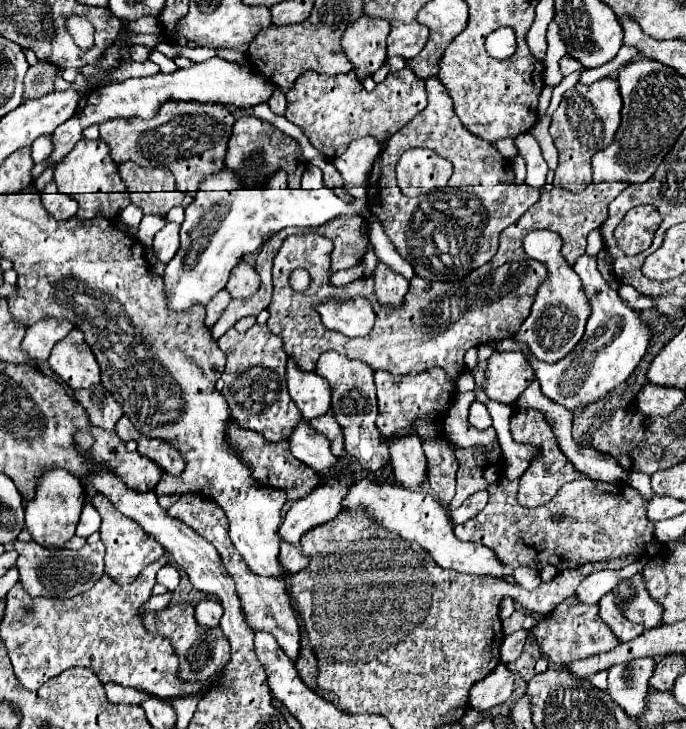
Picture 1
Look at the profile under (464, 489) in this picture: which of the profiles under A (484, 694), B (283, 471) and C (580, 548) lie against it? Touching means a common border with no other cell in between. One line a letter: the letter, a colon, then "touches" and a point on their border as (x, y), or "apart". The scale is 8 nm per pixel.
A: apart
B: apart
C: touches (492, 483)

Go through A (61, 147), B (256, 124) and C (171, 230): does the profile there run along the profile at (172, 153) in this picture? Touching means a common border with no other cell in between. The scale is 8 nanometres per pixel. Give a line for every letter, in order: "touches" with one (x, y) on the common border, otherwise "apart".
A: touches (159, 109)
B: touches (228, 141)
C: apart

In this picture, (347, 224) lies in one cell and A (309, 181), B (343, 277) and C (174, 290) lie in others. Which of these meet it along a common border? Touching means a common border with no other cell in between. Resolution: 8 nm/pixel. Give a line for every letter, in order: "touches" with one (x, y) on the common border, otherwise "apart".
A: apart
B: touches (348, 267)
C: touches (336, 217)

